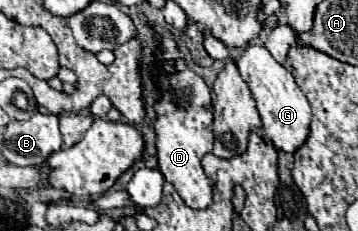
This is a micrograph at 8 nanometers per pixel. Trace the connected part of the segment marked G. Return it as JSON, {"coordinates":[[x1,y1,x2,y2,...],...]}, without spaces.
{"coordinates":[[258,44,244,48,236,60,236,66,238,66,242,78,246,80,246,84,252,88,252,94,256,98,258,112,262,118,264,134,272,140,276,150,296,152,308,136,312,112,310,112,310,104,308,104,304,92,298,88,296,80,294,80,294,76,284,66,280,66,264,46,258,46]]}

